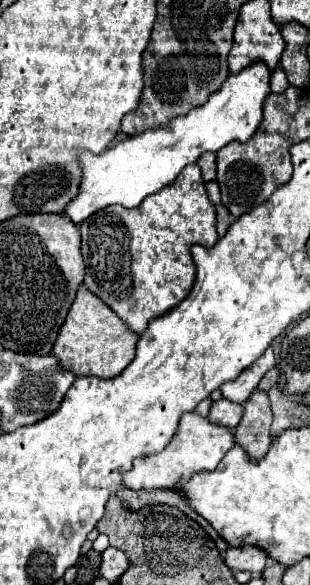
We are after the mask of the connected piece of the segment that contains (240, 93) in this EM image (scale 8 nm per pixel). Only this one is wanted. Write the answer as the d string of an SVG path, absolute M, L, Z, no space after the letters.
M252 64L238 74L230 74L206 104L192 108L192 112L184 116L176 116L168 126L126 138L98 156L92 152L78 152L82 170L80 190L60 214L74 224L82 224L90 214L112 204L136 208L146 196L172 184L182 168L194 164L200 154L218 152L230 142L248 142L262 120L262 104L270 94L270 74L266 64Z

